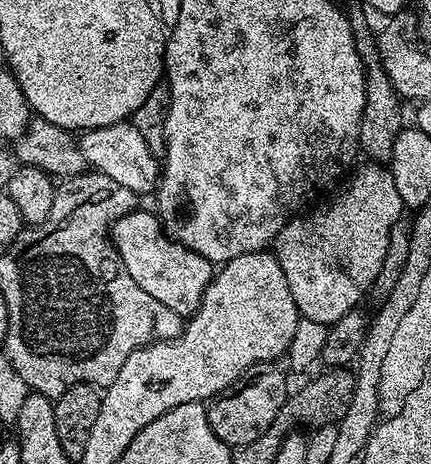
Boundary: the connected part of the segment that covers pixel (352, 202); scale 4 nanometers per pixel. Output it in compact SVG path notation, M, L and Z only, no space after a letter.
M358 165L357 175L326 206L318 205L313 208L318 210L310 209L304 216L291 219L277 234L275 253L283 274L287 276L291 296L295 296L297 311L302 318L318 321L327 327L347 316L347 312L358 309L362 305L361 297L372 291L375 278L386 259L391 228L403 217L399 188L395 188L392 174L384 165L368 165Z

